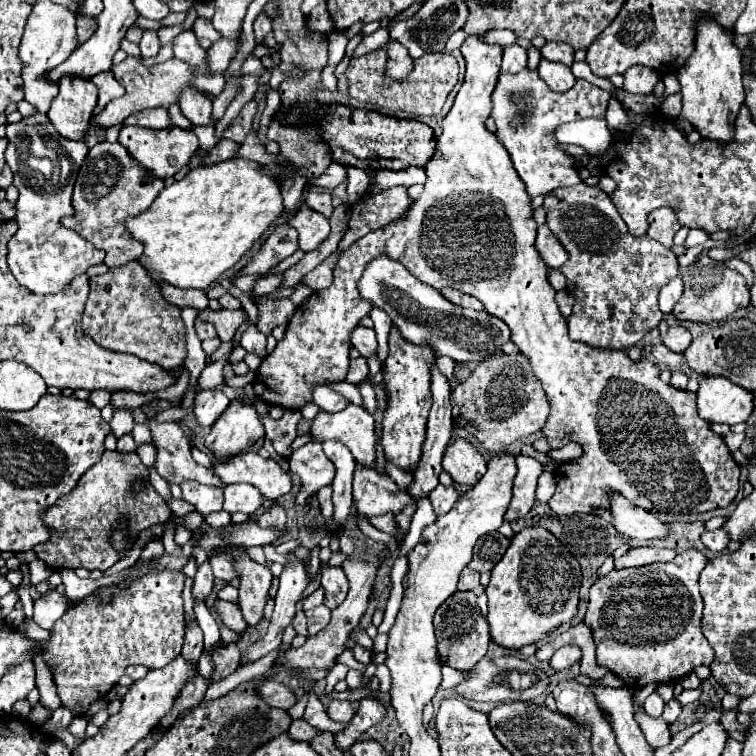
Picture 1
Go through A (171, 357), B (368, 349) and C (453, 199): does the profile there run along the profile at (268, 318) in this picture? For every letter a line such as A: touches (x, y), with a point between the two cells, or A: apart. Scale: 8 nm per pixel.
A: apart
B: apart
C: touches (291, 316)

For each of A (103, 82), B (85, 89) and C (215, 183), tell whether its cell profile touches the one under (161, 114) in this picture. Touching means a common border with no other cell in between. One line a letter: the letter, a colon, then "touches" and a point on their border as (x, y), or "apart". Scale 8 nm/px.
A: apart
B: apart
C: apart

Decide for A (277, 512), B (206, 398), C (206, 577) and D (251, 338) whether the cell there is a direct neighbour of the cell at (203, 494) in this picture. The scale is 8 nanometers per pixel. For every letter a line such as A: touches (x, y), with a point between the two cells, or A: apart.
A: apart
B: apart
C: apart
D: apart

